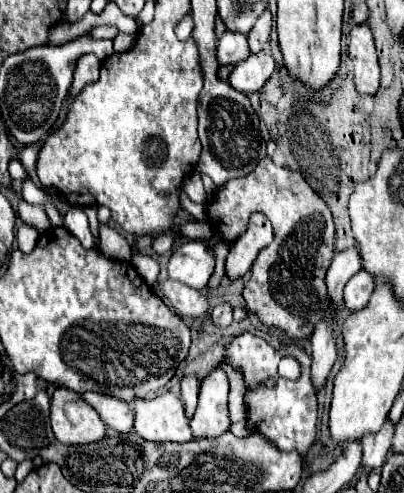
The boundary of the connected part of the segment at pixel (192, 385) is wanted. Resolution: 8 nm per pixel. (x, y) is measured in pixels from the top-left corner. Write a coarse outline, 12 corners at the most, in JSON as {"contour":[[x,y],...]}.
{"contour":[[195,375],[181,381],[185,415],[193,417],[199,381]]}

